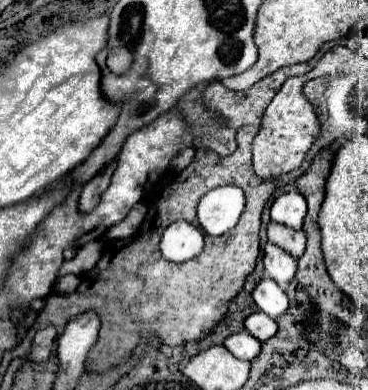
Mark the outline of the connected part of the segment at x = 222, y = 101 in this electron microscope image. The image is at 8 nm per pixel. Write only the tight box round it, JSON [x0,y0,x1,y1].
[31,62,311,372]

